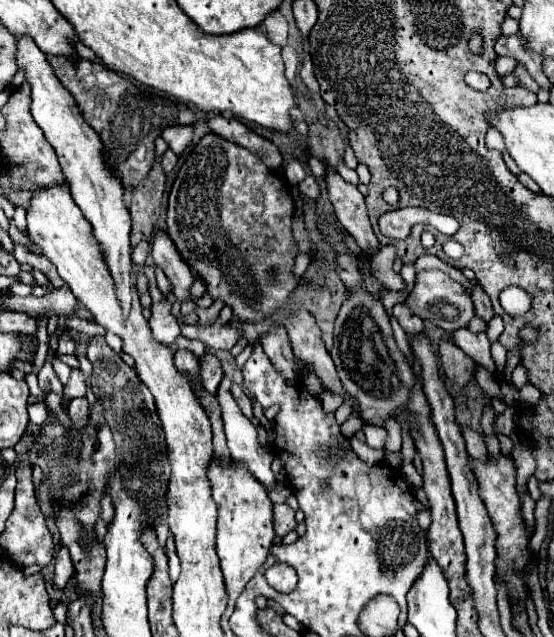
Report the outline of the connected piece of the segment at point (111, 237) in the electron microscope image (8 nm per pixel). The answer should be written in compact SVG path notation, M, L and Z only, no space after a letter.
M23 37L21 41L17 41L17 63L19 63L19 69L25 71L25 81L31 85L31 91L33 91L31 115L59 157L59 163L61 163L65 181L71 189L73 201L81 207L85 219L93 225L93 235L97 237L103 249L105 261L109 265L109 271L117 287L117 297L127 315L131 307L133 265L131 265L131 245L129 245L131 217L129 217L128 208L123 203L123 185L107 169L103 161L103 145L101 145L99 135L85 123L85 119L81 117L77 109L75 99L57 81L49 61L45 59L45 53L35 45L31 37Z

